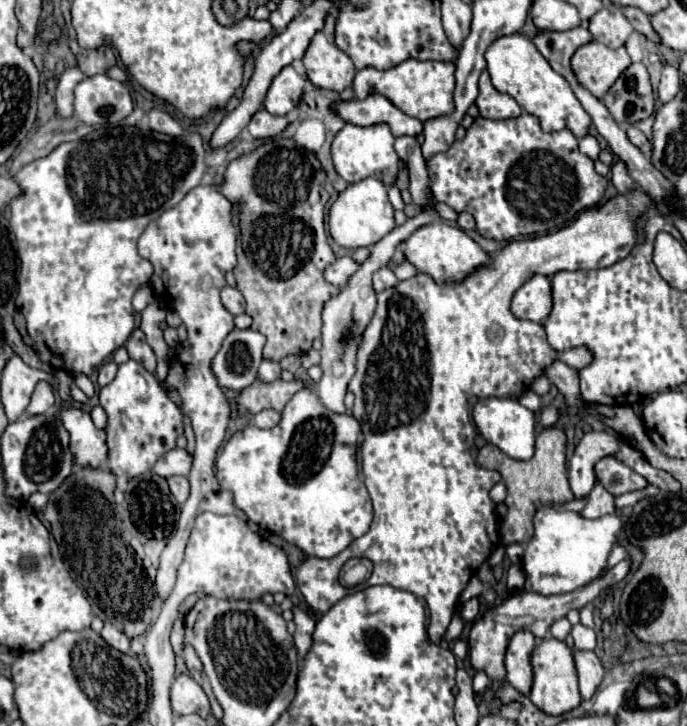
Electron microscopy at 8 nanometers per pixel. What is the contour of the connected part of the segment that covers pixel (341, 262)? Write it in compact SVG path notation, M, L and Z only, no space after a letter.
M349 256L337 258L331 266L325 268L325 280L337 288L343 288L349 280L349 276L359 268L357 262L353 262Z

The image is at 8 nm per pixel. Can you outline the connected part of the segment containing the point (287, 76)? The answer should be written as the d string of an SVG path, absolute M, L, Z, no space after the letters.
M285 66L269 86L265 96L265 110L277 116L285 116L302 97L305 77L298 73L293 66Z

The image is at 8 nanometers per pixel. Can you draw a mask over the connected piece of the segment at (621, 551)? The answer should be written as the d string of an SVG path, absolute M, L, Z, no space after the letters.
M615 545L613 550L611 551L611 554L609 555L607 566L604 572L609 570L609 568L615 566L615 564L619 563L621 560L625 559L626 557L627 557L627 551L625 550L625 548L620 545Z

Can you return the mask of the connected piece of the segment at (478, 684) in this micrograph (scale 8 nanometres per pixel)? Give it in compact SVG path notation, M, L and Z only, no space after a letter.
M477 672L477 674L473 676L473 688L475 688L475 700L477 700L477 702L481 700L481 696L484 696L489 682L491 682L491 680L487 678L485 672Z

